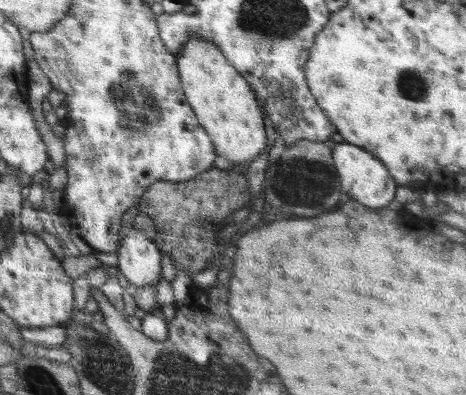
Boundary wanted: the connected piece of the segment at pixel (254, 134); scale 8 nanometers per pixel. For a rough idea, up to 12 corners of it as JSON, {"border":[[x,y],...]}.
{"border":[[212,41],[186,42],[182,88],[217,155],[266,148],[249,82]]}

